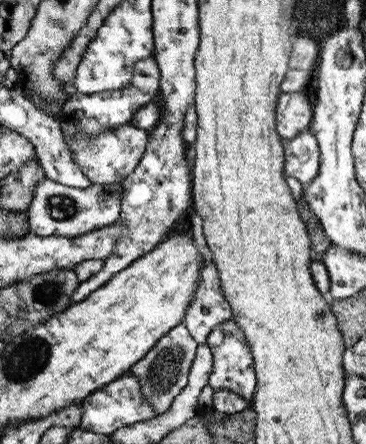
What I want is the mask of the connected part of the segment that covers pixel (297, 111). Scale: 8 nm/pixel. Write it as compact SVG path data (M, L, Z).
M303 92L285 93L279 97L278 132L285 140L299 137L313 122L310 100Z

